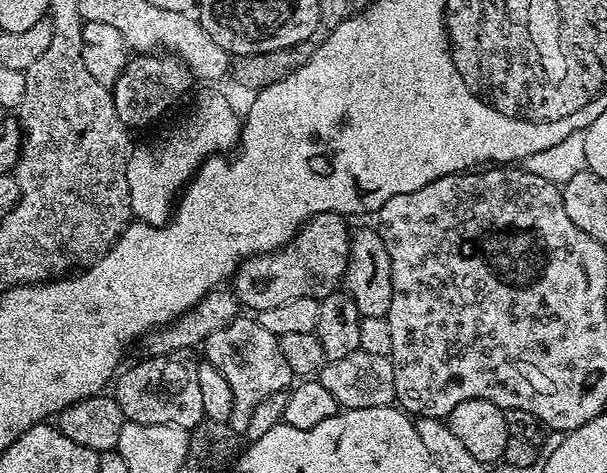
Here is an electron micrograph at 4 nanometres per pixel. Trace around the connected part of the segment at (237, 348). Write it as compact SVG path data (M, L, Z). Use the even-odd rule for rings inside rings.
M238 318L215 330L215 334L206 338L203 351L207 363L215 366L215 370L219 370L219 374L223 374L231 386L233 409L227 422L239 434L245 433L255 406L259 406L263 398L271 398L271 394L276 392L285 392L294 383L291 366L287 366L283 350L279 350L278 336L271 334L271 330L263 330L256 318Z

